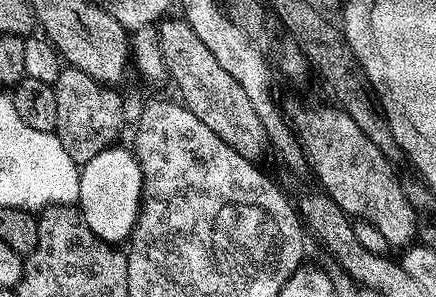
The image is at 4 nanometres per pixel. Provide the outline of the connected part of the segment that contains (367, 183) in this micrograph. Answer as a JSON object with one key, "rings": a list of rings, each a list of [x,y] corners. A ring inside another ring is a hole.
{"rings":[[[334,106],[299,108],[295,117],[290,117],[289,124],[295,133],[295,139],[299,141],[306,167],[311,167],[312,174],[319,179],[318,187],[326,192],[329,198],[333,198],[333,202],[337,202],[337,206],[341,206],[341,210],[346,212],[348,217],[377,226],[377,230],[385,234],[387,243],[391,246],[407,246],[416,239],[415,211],[405,198],[400,177],[395,177],[395,172],[391,169],[392,161],[363,133],[361,126],[357,126],[357,122],[349,118],[349,114]]]}

